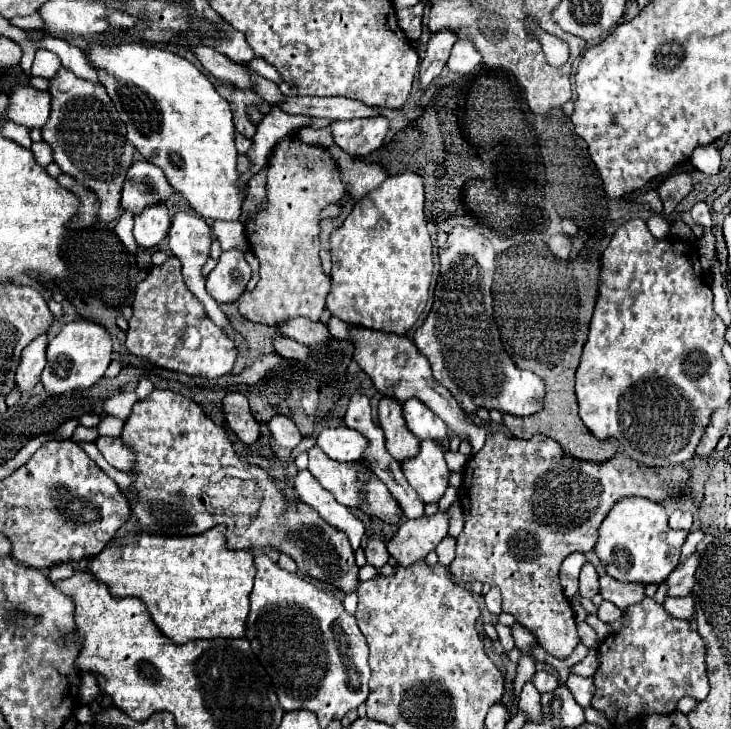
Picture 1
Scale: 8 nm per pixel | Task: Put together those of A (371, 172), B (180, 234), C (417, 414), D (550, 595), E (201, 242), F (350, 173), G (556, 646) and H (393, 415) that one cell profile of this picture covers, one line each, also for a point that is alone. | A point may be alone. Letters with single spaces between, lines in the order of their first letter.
A F
B E
C
D G
H

